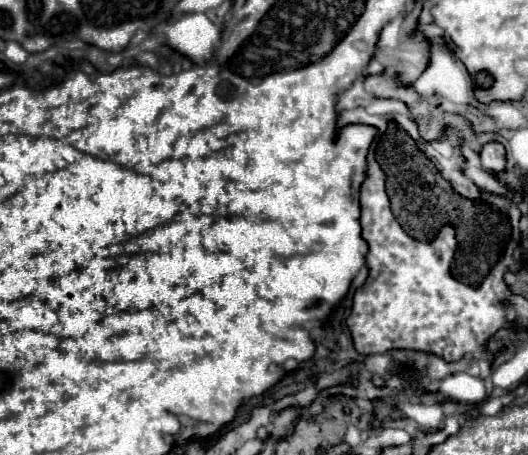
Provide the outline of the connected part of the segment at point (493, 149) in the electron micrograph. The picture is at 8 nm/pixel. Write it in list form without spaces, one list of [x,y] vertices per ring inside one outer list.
[[[488,142],[482,146],[480,156],[484,158],[484,168],[498,168],[498,164],[506,164],[502,158],[502,144],[500,142]]]

